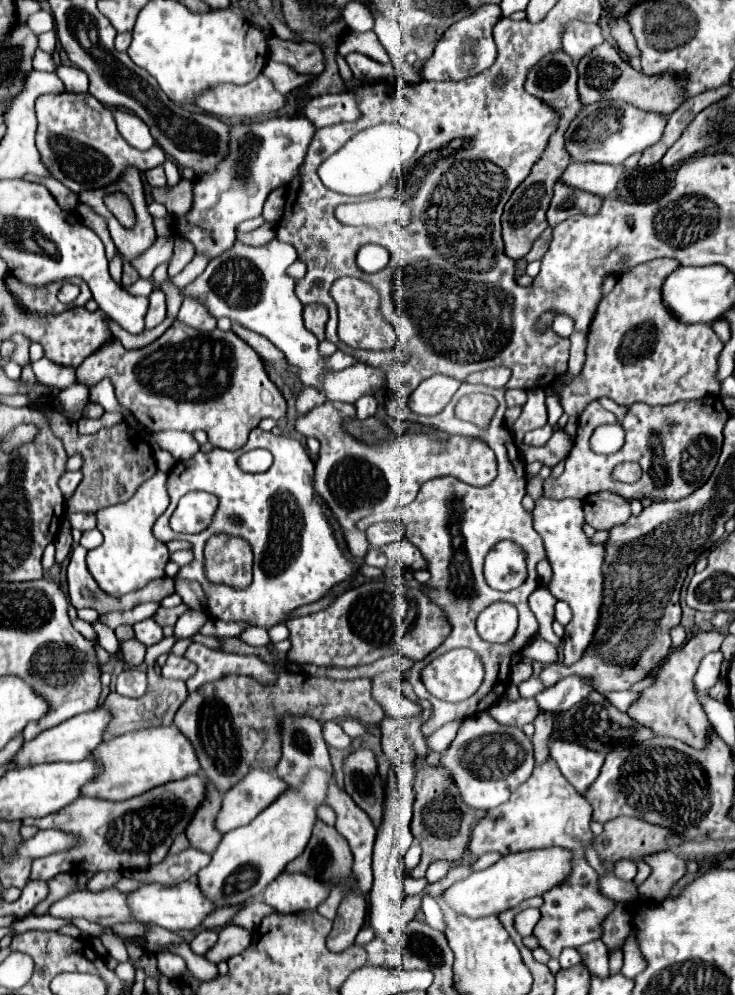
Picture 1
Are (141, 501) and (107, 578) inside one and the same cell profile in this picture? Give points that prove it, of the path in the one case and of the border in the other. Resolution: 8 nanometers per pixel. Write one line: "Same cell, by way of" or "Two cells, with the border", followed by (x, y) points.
Same cell, by way of (125, 535)

